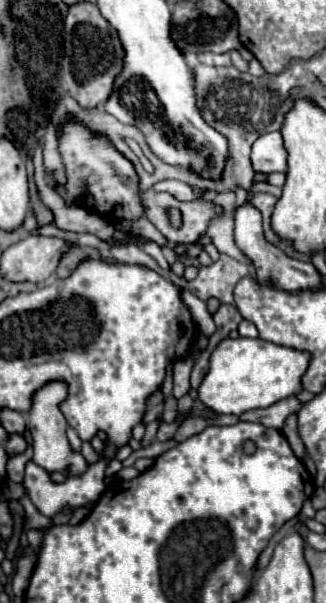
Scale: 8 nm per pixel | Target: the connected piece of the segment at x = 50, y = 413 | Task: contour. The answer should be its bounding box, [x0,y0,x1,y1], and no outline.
[29,381,87,475]

